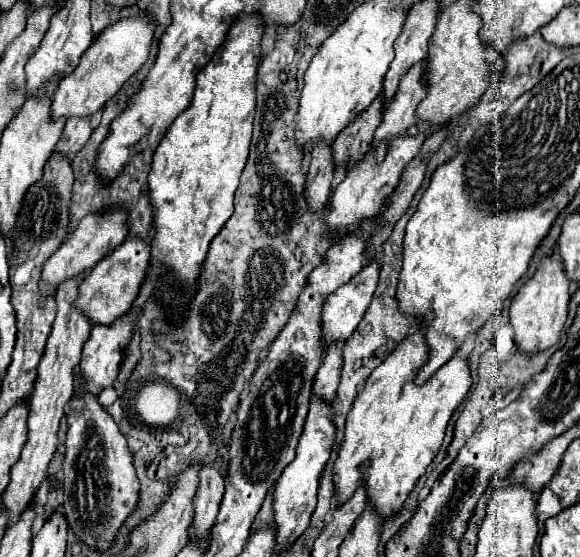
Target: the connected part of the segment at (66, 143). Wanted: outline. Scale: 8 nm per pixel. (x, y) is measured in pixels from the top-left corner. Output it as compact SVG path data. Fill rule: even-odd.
M85 117L85 121L69 119L65 123L61 141L57 141L57 145L55 145L55 153L63 153L63 155L69 155L69 159L73 159L83 149L83 145L87 143L87 139L91 135L89 121L91 121L91 117Z

